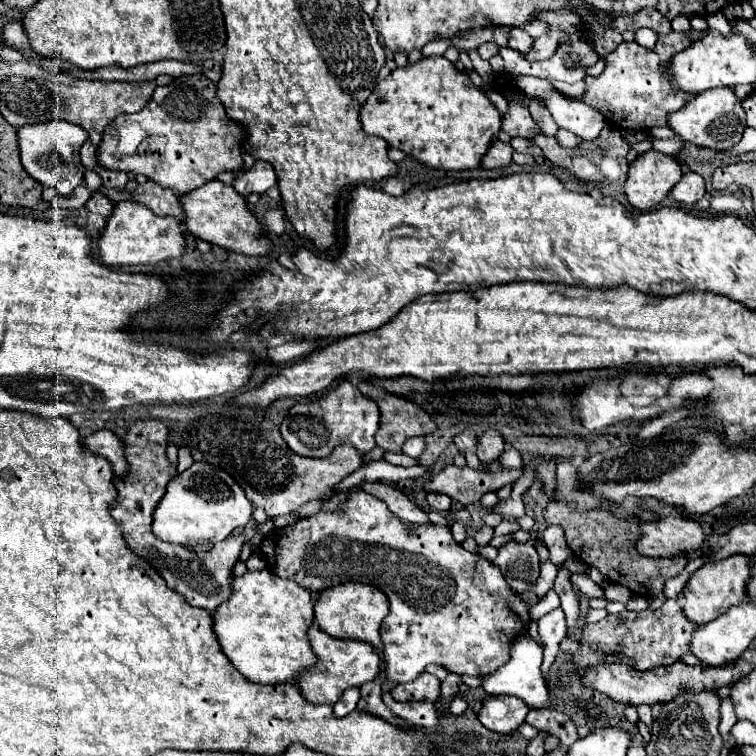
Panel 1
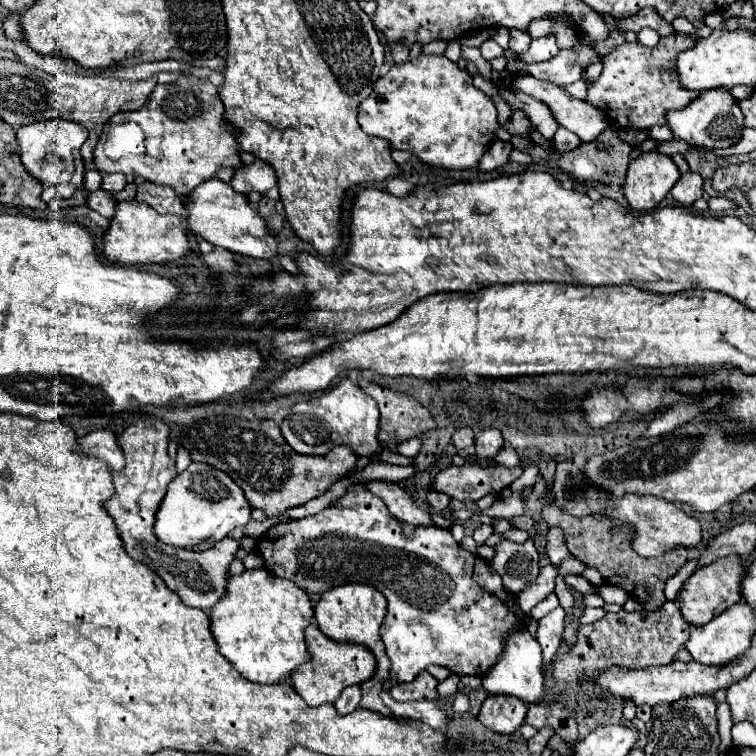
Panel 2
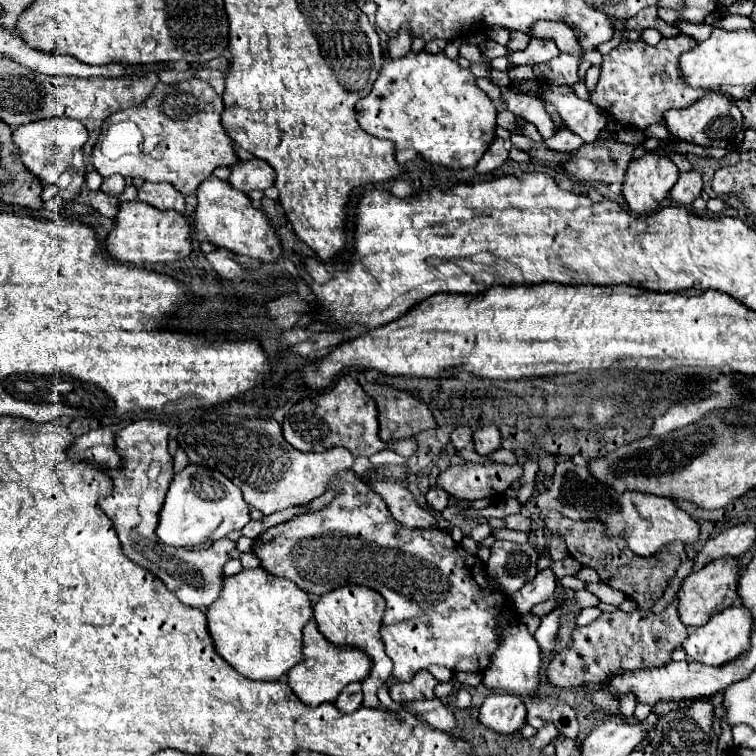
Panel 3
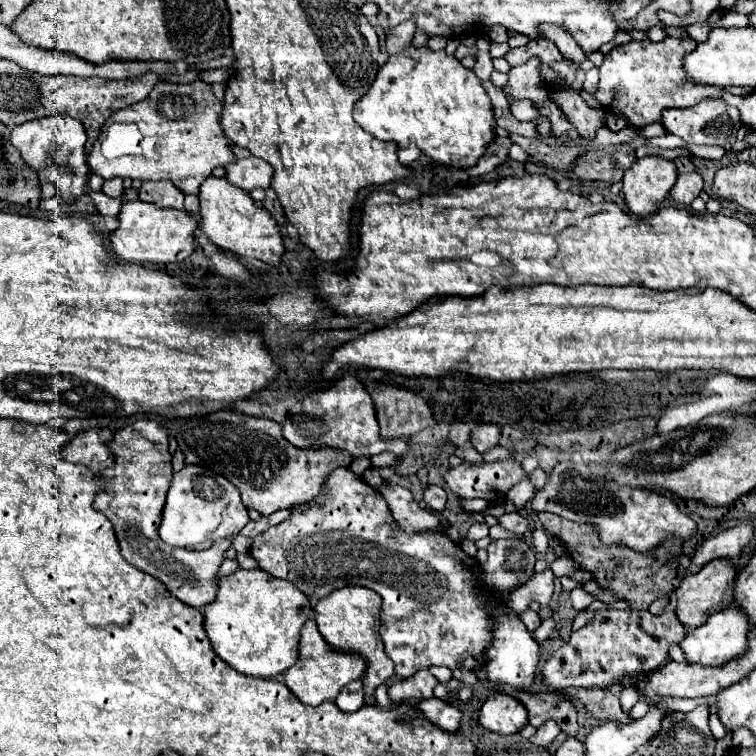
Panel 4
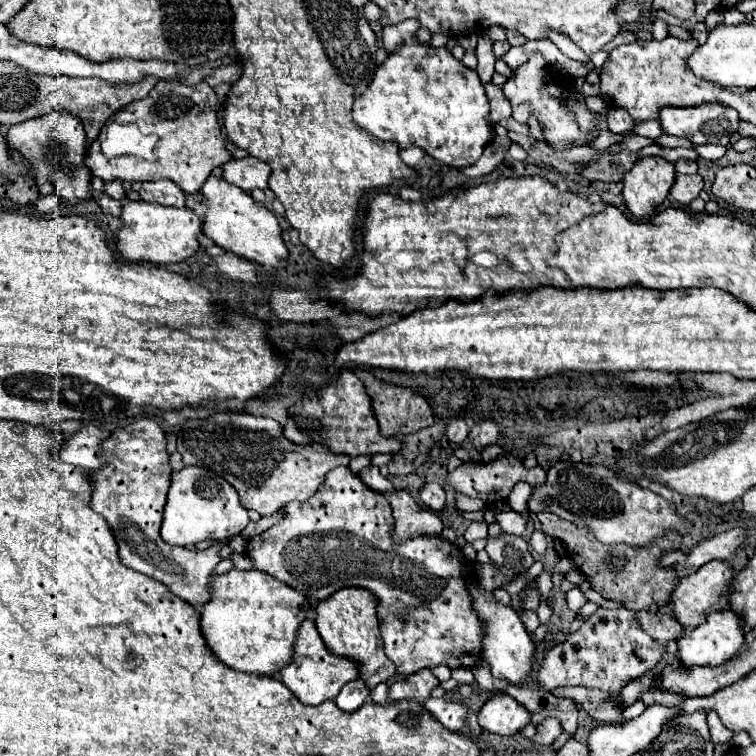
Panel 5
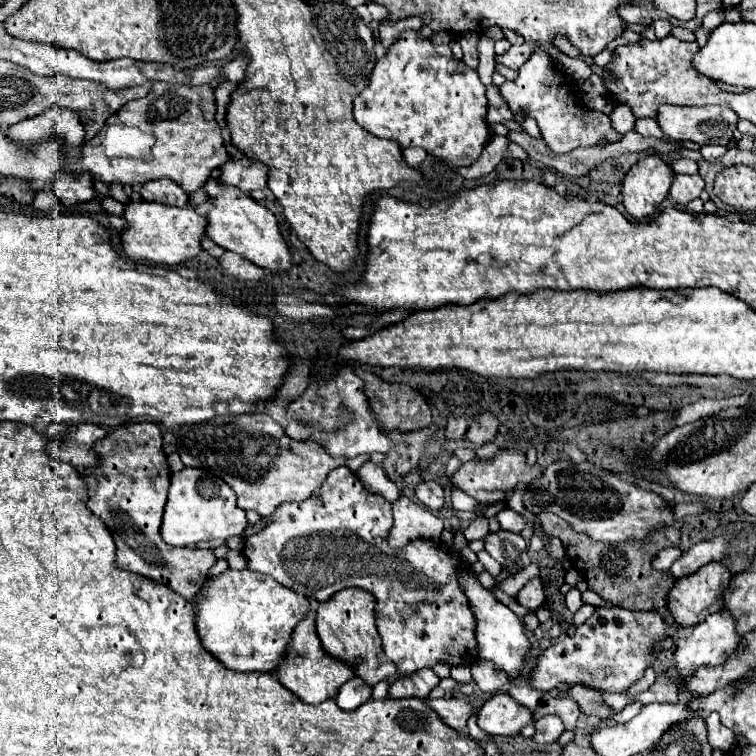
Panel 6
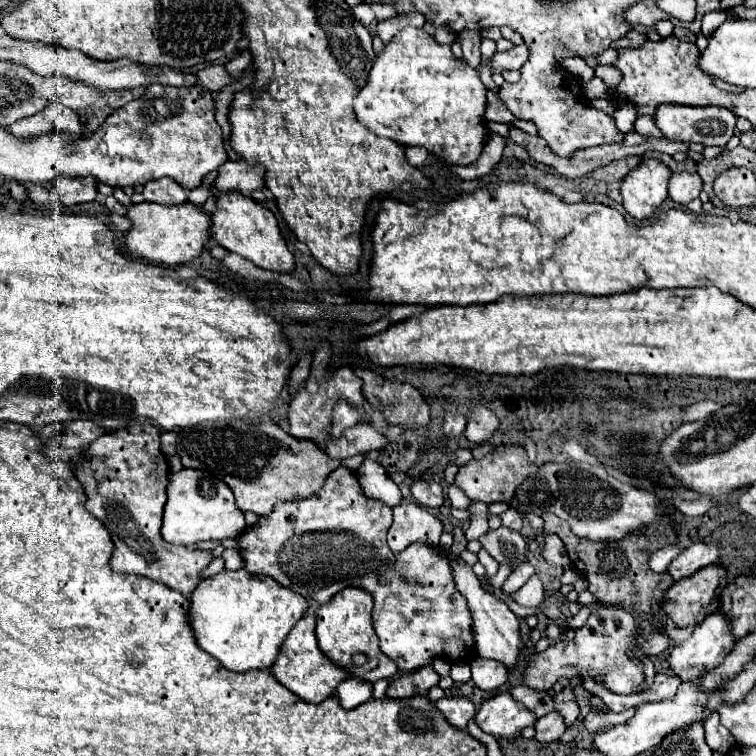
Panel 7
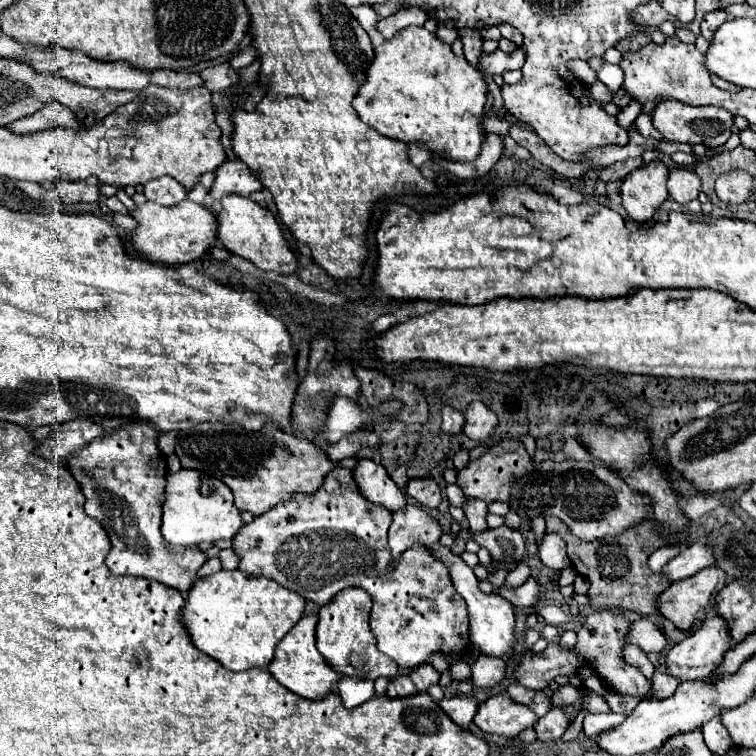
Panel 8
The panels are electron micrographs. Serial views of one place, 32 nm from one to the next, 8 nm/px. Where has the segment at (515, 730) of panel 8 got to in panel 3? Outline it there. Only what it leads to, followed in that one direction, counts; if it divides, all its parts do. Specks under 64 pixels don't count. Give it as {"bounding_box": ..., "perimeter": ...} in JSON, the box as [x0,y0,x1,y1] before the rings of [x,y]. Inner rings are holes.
{"bounding_box":[478,693,526,734],"perimeter":[[[492,693],[484,700],[478,720],[498,734],[512,734],[524,726],[526,706],[512,694]]]}

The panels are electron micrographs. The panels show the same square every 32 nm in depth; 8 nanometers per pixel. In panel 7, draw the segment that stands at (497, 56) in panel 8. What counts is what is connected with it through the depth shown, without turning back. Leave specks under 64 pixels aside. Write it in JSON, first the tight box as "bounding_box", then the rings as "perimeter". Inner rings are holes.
{"bounding_box":[492,46,528,72],"perimeter":[[[512,46],[508,52],[496,52],[492,56],[492,72],[502,70],[520,70],[522,64],[528,60],[528,46]]]}

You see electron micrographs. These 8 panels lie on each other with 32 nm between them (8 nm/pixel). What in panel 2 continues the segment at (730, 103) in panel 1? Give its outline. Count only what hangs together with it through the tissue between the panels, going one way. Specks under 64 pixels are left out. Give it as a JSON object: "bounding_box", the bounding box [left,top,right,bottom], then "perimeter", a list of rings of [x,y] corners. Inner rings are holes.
{"bounding_box":[666,88,744,148],"perimeter":[[[724,88],[706,90],[696,100],[692,100],[686,108],[668,112],[666,120],[674,136],[698,148],[730,148],[740,140],[744,130],[744,114],[738,106],[738,100]]]}

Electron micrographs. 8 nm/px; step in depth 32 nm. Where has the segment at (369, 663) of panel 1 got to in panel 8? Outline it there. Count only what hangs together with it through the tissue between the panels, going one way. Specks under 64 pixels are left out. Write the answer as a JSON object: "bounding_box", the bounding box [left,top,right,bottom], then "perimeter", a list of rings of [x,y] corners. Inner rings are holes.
{"bounding_box":[268,614,342,702],"perimeter":[[[314,614],[302,616],[296,622],[296,626],[290,630],[290,634],[284,636],[284,642],[280,642],[280,646],[276,650],[276,658],[274,658],[272,666],[268,666],[268,670],[290,692],[298,694],[300,698],[308,698],[308,700],[316,702],[316,700],[322,700],[324,696],[328,696],[336,688],[342,674],[336,672],[328,664],[328,660],[318,652],[314,630],[316,630],[316,616]]]}

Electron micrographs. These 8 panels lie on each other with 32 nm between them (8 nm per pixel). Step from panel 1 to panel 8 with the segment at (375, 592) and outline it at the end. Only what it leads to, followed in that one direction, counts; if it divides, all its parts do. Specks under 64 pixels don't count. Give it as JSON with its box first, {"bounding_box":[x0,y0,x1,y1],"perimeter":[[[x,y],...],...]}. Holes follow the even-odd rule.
{"bounding_box":[316,588,398,680],"perimeter":[[[344,588],[338,592],[332,602],[324,604],[318,610],[318,626],[316,626],[316,640],[320,654],[326,656],[330,666],[344,676],[354,678],[366,678],[376,680],[380,676],[394,678],[398,672],[396,662],[388,658],[386,654],[380,654],[376,646],[376,636],[370,628],[370,610],[372,610],[372,598],[362,588]]]}

